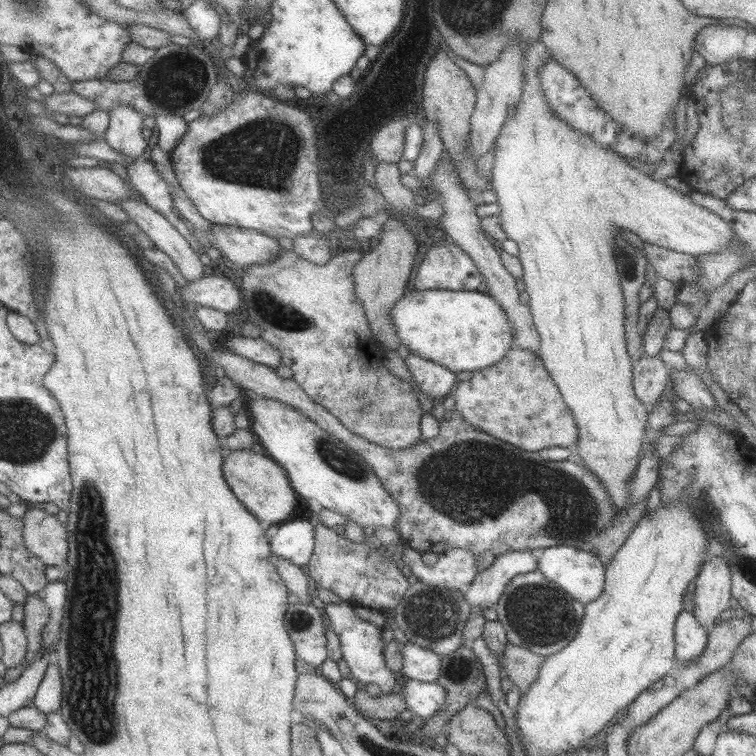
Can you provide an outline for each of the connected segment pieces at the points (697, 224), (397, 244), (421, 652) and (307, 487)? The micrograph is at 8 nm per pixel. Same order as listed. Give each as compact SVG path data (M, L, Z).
M540 39L528 43L522 54L522 84L521 96L518 98L515 113L506 116L501 125L501 130L494 138L493 168L491 168L490 184L488 188L495 191L497 206L499 207L499 226L505 232L508 240L513 241L518 247L518 260L522 268L522 280L524 282L527 295L529 295L528 308L535 328L539 333L539 356L545 370L556 384L564 403L569 407L577 427L578 439L573 452L577 454L580 464L585 465L601 481L607 494L613 501L616 514L623 507L628 507L626 502L626 484L633 474L638 463L638 454L643 450L646 426L647 410L645 405L635 396L632 389L632 362L628 357L626 349L626 336L624 335L624 299L622 298L622 288L619 282L619 275L616 267L616 258L613 254L613 237L617 231L628 231L637 235L644 243L657 247L667 248L675 252L692 255L713 254L726 249L733 238L731 227L725 220L719 218L712 211L697 205L690 196L681 194L681 190L674 190L666 186L663 181L653 180L652 177L645 175L642 171L636 170L631 166L630 161L615 154L611 148L601 148L598 142L593 142L589 136L573 130L563 119L560 119L552 110L549 110L545 93L541 88L541 81L538 70L551 58L548 48Z
M403 219L383 220L383 237L378 244L370 245L367 248L365 256L357 263L354 269L357 296L363 303L365 311L367 311L367 318L375 338L381 342L381 346L385 351L396 350L400 344L393 326L391 309L393 304L403 295L405 284L409 280L409 274L411 274L411 266L415 262L415 248L417 248L415 240L413 240L415 238L413 232L407 228L407 224L405 226L401 224L403 221Z
M404 640L402 643L401 659L403 659L403 666L399 671L401 678L419 682L435 682L437 674L439 674L439 666L441 666L439 655Z
M250 395L244 407L251 420L250 428L260 444L275 462L287 469L292 485L301 497L348 516L365 531L375 526L396 531L397 503L365 458L291 404Z

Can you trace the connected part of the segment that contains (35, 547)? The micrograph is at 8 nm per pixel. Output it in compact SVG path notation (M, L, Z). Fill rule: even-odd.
M41 505L29 507L23 522L25 544L33 554L49 566L58 566L63 562L67 564L70 539L66 524Z

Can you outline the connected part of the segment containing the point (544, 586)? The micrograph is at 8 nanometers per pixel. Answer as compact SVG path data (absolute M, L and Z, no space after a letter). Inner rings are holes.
M537 569L516 574L493 607L506 632L506 640L545 658L562 650L573 640L581 622L584 605Z

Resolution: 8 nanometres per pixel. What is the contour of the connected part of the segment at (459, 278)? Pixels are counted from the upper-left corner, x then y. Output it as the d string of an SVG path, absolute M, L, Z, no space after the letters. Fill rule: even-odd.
M453 242L431 245L414 279L417 290L476 291L479 284L482 278L473 261Z

